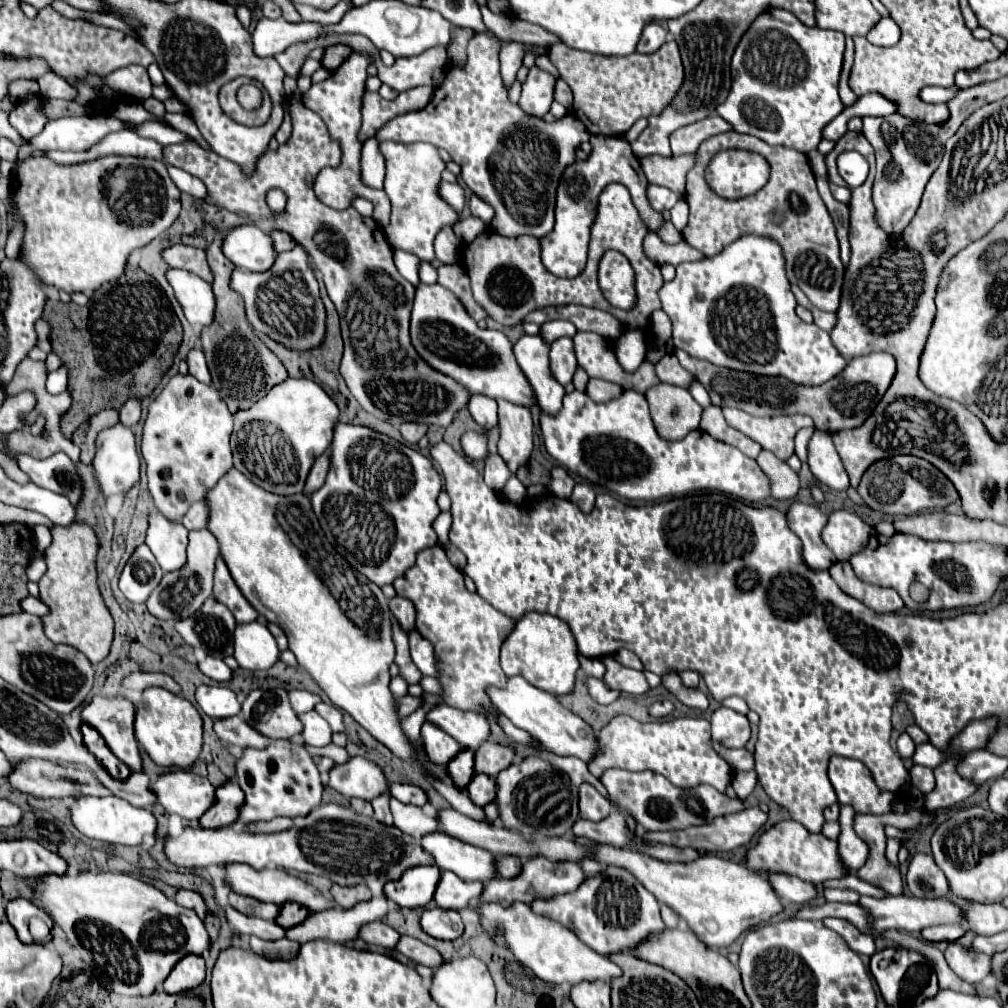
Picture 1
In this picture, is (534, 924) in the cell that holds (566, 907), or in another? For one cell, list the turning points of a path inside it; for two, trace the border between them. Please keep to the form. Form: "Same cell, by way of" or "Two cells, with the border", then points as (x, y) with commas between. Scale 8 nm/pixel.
Two cells, with the border (531, 905), (532, 911), (536, 915), (547, 917), (567, 927), (584, 943)

